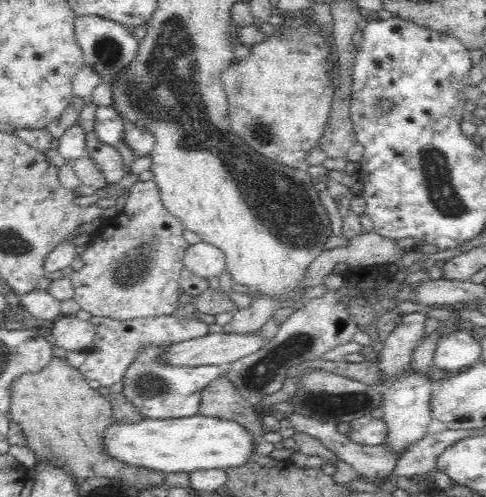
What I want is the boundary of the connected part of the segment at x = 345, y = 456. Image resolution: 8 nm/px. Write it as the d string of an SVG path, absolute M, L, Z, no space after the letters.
M293 413L288 418L296 432L305 433L316 438L327 449L333 451L339 460L348 464L357 475L374 477L377 480L387 478L395 470L397 460L407 452L407 448L393 451L393 449L387 449L385 445L367 446L357 444L349 439L347 434L343 435L339 433L335 423L321 423L317 420L303 417L298 413Z

